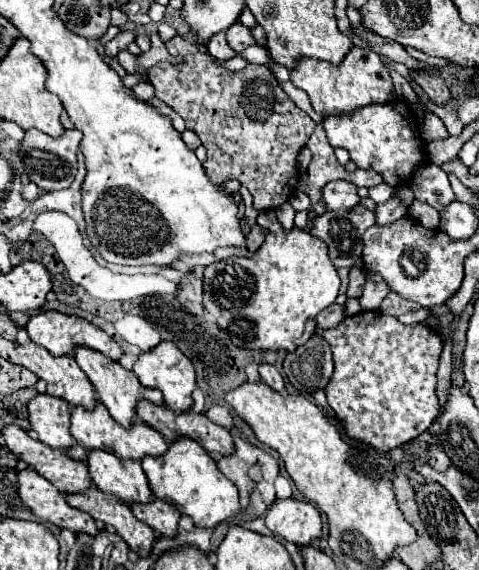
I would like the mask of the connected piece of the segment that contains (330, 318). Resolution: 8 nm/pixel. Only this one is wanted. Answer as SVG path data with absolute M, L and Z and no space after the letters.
M334 303L328 309L324 309L324 313L316 321L318 321L320 329L332 329L332 327L338 327L344 321L344 315L346 315L346 307Z

